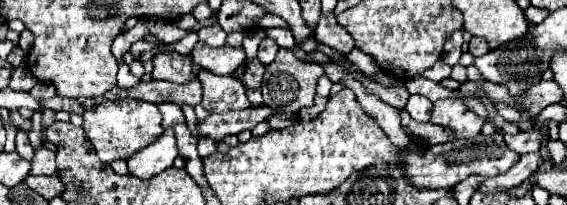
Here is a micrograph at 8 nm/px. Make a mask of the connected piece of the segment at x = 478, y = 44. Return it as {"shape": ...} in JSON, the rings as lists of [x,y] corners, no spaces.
{"shape":[[[474,36],[474,38],[470,40],[470,50],[468,50],[468,52],[470,52],[472,56],[484,56],[484,54],[488,54],[488,50],[490,50],[490,48],[488,48],[488,42],[486,42],[484,38],[476,38],[476,36]]]}

